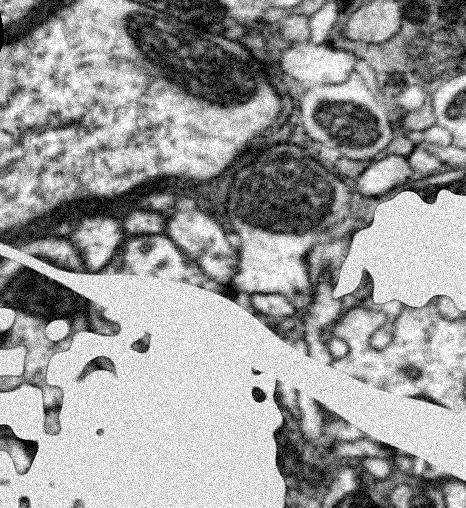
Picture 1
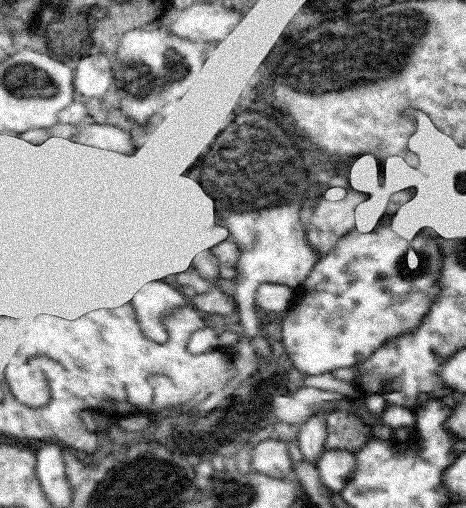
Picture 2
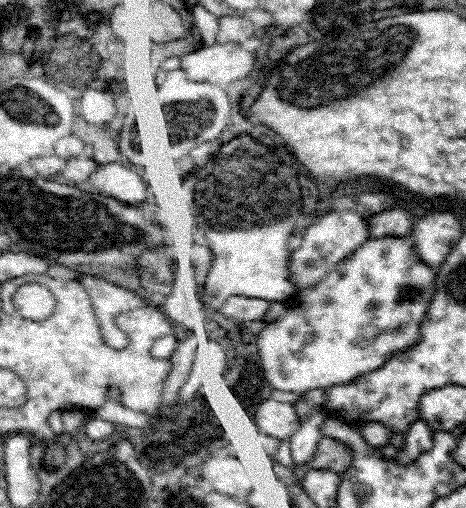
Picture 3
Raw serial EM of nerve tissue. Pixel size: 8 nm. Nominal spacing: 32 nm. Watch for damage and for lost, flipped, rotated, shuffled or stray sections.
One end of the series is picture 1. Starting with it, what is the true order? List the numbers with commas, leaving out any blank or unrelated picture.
1, 3, 2

